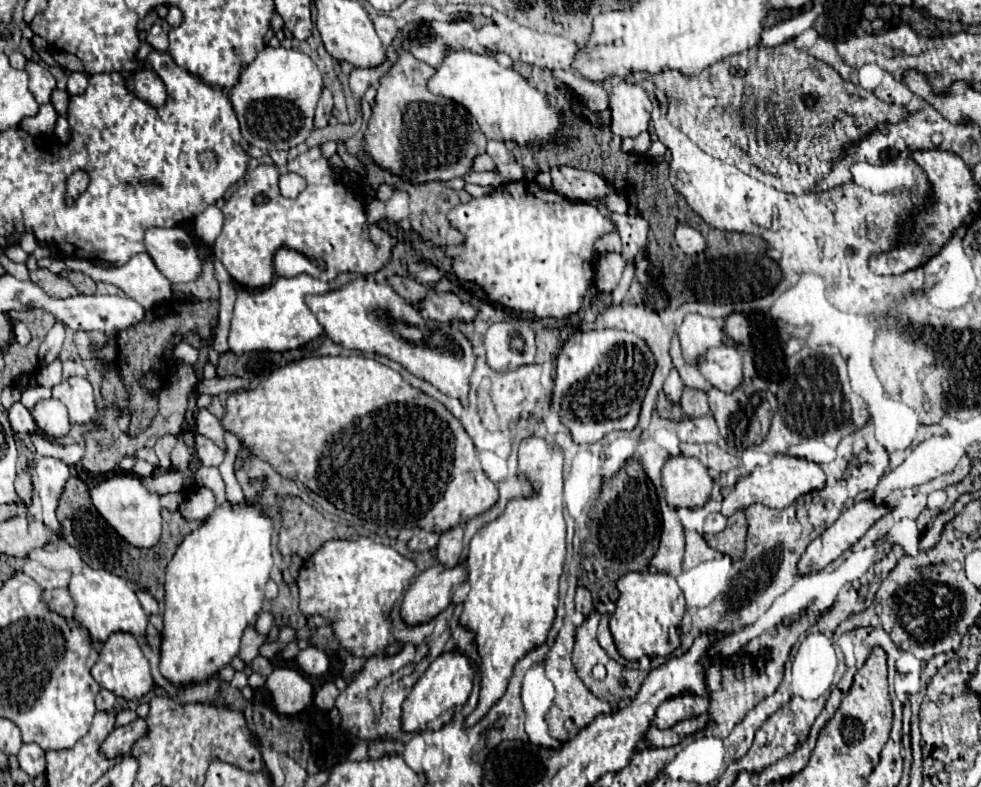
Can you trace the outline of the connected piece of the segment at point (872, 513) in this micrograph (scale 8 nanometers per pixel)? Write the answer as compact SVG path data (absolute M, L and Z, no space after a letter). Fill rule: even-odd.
M862 500L862 502L856 502L854 506L846 508L840 518L824 532L820 534L816 540L810 542L806 554L802 556L800 564L798 564L798 570L800 574L810 574L810 572L818 572L818 570L824 570L830 562L834 562L838 556L842 556L848 548L852 548L864 534L866 530L876 522L880 520L882 516L886 516L890 512L890 508L886 504L876 504L874 500Z

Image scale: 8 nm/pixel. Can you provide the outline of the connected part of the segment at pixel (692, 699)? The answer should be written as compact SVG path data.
M692 694L676 696L676 698L660 704L660 708L656 710L654 724L656 724L656 728L672 728L672 724L678 724L682 720L708 712L708 708L710 708L708 698L692 696Z

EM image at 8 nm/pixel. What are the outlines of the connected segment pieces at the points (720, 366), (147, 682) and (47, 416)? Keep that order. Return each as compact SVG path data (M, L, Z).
M734 346L712 348L706 354L706 362L698 366L700 374L722 392L732 394L744 382L742 354Z
M116 632L112 634L102 650L100 650L100 658L98 662L94 664L92 668L92 678L106 690L114 692L116 696L120 698L126 698L126 700L134 700L134 698L142 698L146 696L152 686L154 686L154 680L152 680L152 674L150 674L150 666L148 666L148 660L144 658L142 650L140 650L140 644L138 640L132 636L132 634L126 634L126 632Z
M40 400L34 404L34 408L30 410L32 418L38 426L38 430L46 436L46 438L64 438L70 432L70 422L68 422L68 412L66 406L56 400Z

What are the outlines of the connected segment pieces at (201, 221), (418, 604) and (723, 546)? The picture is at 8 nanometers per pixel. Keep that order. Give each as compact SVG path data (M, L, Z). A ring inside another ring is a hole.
M212 204L212 206L208 206L202 214L196 216L196 220L194 220L194 232L196 232L206 244L212 246L214 240L218 238L220 230L222 230L222 222L224 222L222 218L224 218L222 210Z
M434 564L424 570L404 594L400 616L404 624L424 624L424 620L434 620L444 612L452 600L452 592L464 582L464 564L454 568L444 568Z
M736 512L728 518L728 526L724 528L724 532L716 536L716 550L730 556L732 560L742 560L746 550L746 530L748 524L744 512Z

